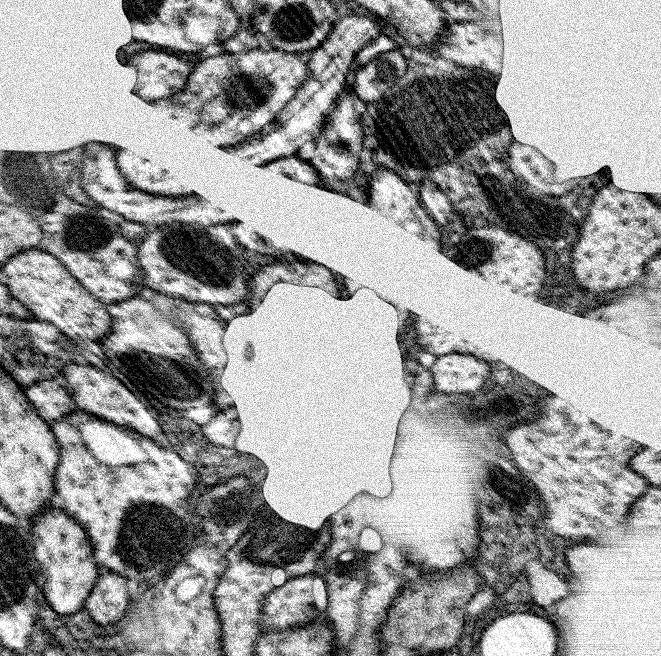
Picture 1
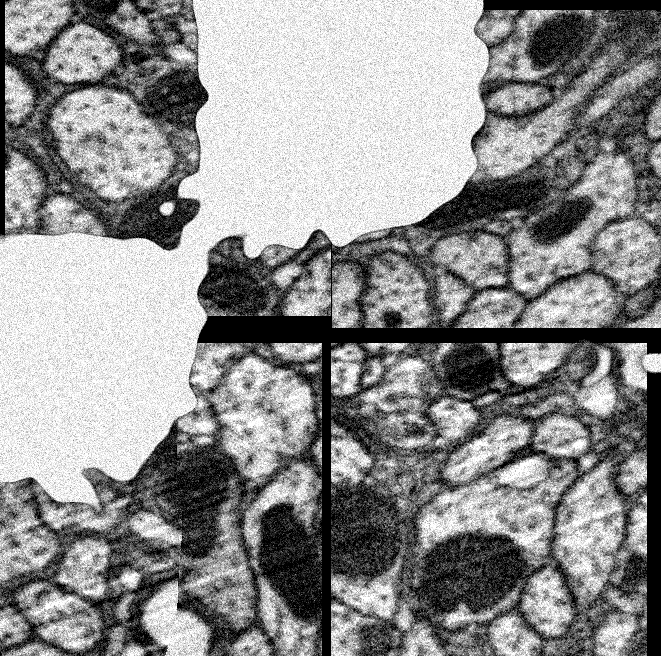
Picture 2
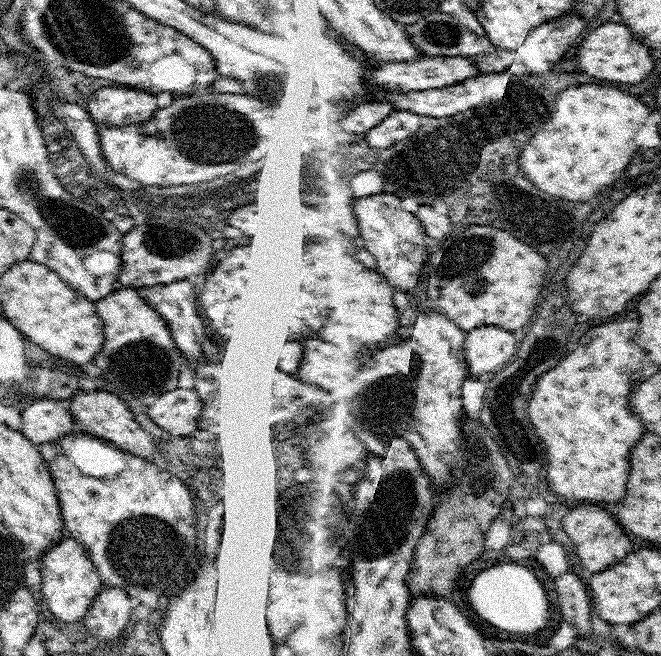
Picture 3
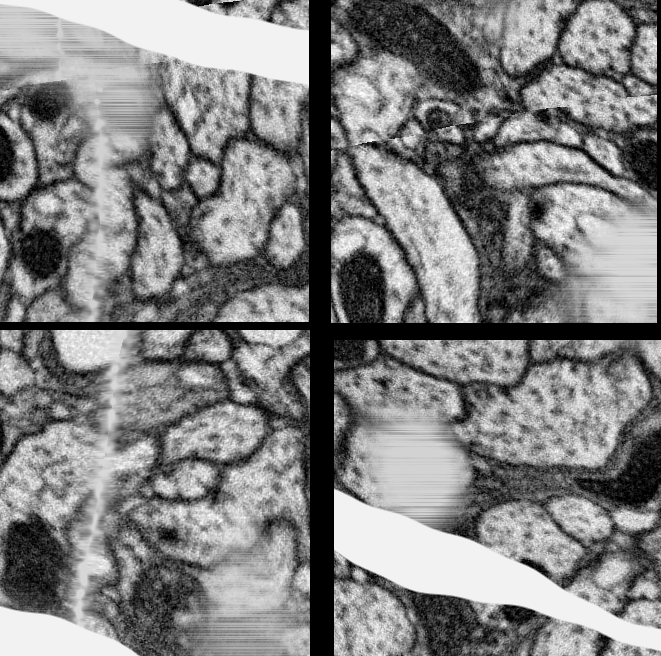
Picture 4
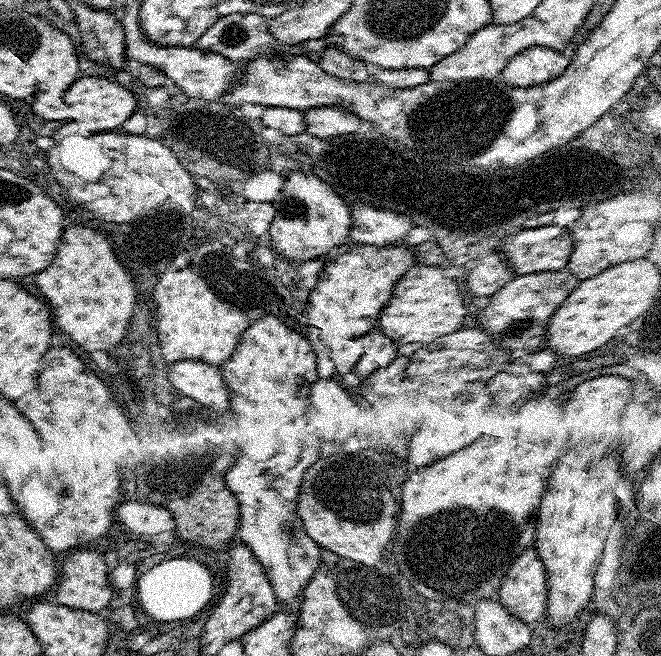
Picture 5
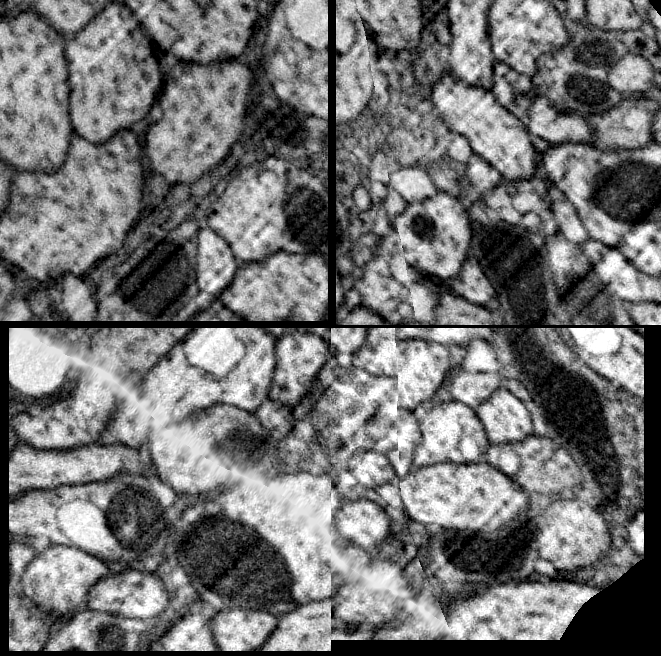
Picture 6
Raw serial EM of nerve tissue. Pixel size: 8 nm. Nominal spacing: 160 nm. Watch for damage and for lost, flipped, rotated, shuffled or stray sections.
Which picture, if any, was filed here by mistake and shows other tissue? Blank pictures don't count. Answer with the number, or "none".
none

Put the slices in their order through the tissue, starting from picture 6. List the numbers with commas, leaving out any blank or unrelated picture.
6, 5, 2, 3, 1, 4

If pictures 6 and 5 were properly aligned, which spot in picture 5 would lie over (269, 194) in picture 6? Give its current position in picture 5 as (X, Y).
(199, 298)

